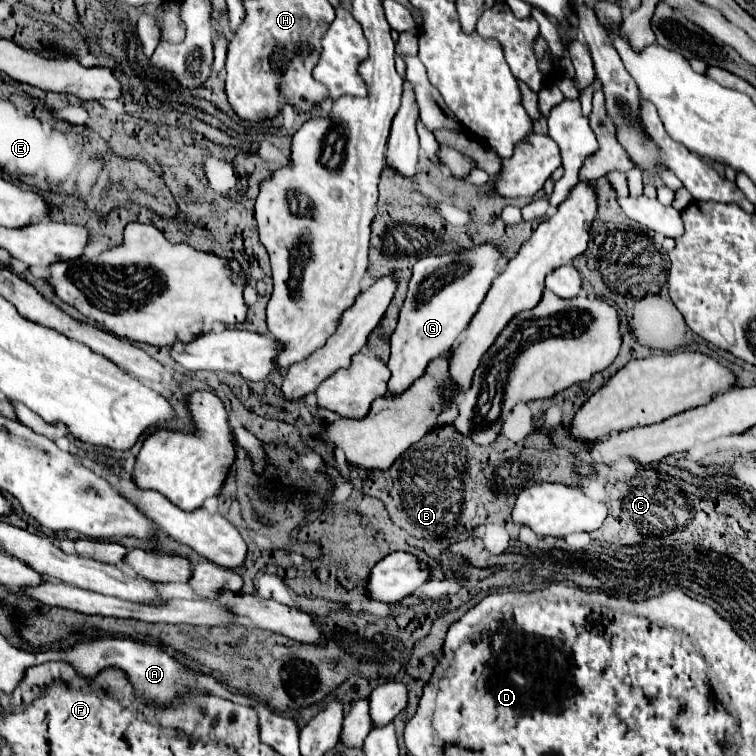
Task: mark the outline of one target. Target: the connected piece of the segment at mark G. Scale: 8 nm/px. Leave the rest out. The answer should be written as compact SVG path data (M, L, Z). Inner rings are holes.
M483 244L459 254L421 258L413 266L407 296L399 310L399 322L391 334L391 358L387 362L387 368L391 370L391 396L405 392L419 376L423 376L431 360L443 356L453 346L483 302L501 260L505 260L501 252Z

